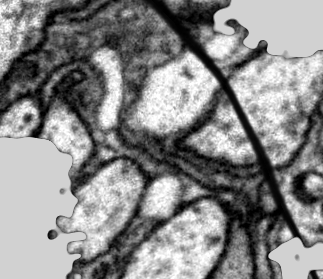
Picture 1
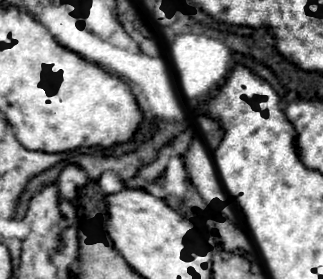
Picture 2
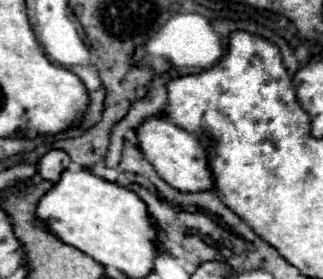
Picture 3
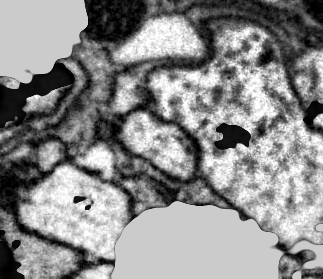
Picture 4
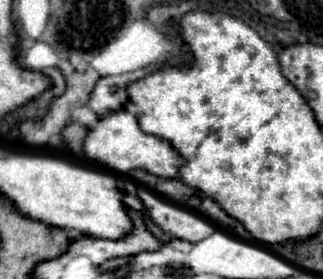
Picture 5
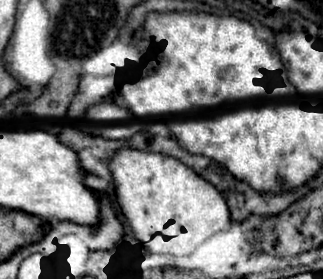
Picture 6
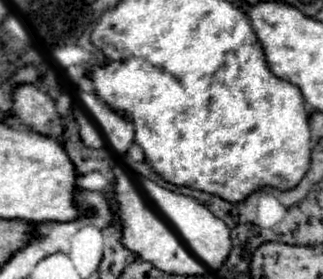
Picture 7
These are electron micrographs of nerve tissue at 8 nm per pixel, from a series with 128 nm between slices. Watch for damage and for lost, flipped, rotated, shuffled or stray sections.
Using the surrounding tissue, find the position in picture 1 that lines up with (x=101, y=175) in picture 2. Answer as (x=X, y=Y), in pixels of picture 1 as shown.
(x=247, y=176)

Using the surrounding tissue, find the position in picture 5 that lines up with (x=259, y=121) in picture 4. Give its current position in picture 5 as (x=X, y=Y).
(x=255, y=130)

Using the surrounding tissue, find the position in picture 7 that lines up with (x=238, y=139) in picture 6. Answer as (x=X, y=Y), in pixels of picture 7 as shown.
(x=221, y=175)

